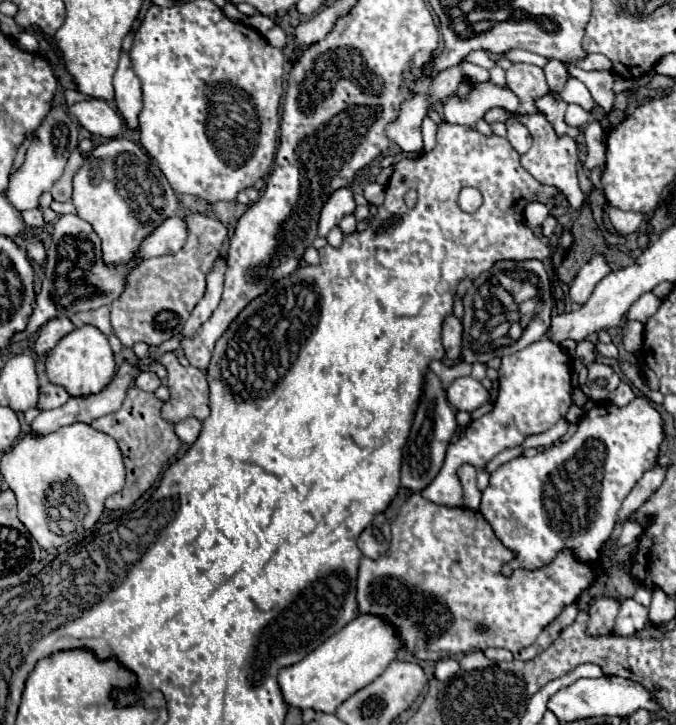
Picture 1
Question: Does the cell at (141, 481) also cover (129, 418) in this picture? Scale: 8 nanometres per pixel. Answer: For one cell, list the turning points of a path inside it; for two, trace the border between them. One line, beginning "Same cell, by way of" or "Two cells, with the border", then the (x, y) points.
Same cell, by way of (145, 449)

